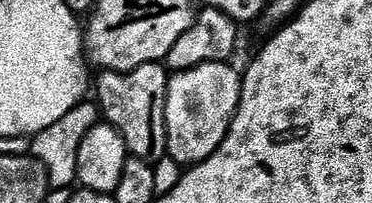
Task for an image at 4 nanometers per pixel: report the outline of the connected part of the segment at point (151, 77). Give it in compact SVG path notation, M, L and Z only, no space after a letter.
M162 63L137 66L128 72L104 72L99 75L97 103L102 119L125 138L128 153L148 162L168 155L166 142L166 96L169 72Z

